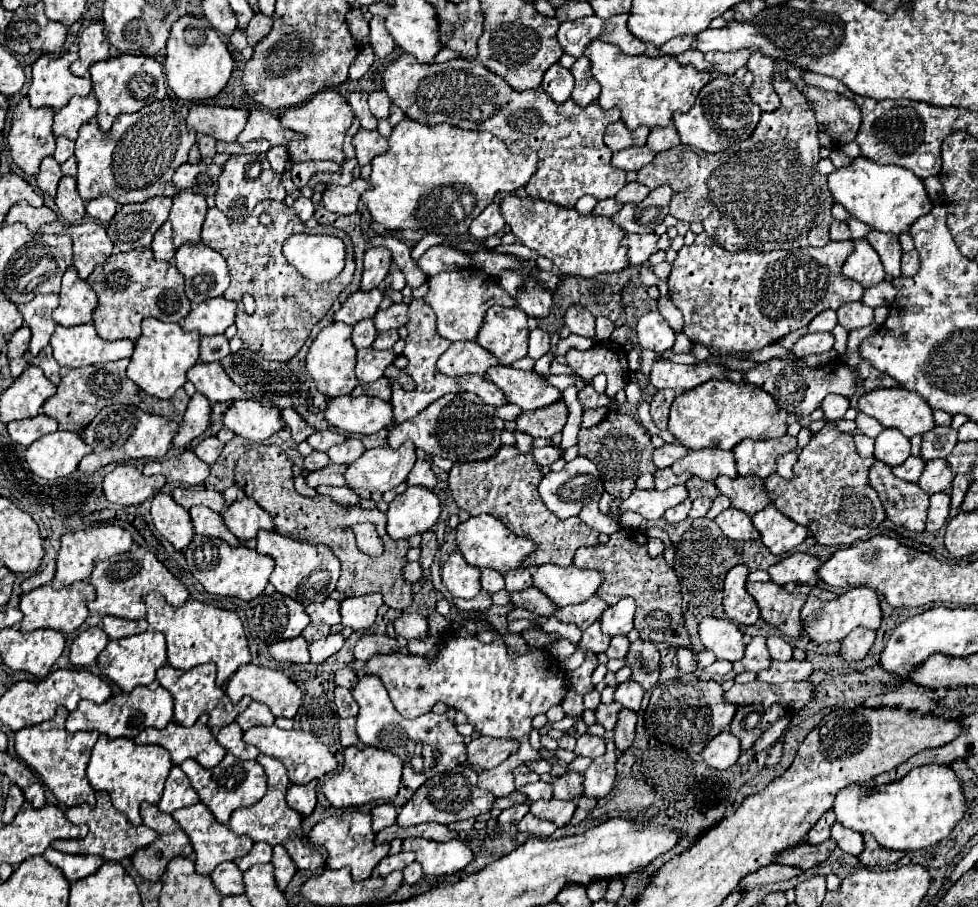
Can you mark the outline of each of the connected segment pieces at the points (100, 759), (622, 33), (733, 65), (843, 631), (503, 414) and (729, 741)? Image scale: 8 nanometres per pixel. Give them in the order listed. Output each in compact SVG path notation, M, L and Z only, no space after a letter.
M99 737L87 763L87 779L95 791L107 791L113 807L121 811L129 823L141 825L139 805L143 801L157 805L163 793L163 783L173 767L169 753L159 745L135 745L131 739Z
M617 15L609 19L601 17L581 17L577 21L567 21L561 23L557 31L557 41L563 47L565 53L573 57L581 57L583 49L591 39L607 41L617 47L621 47L623 53L627 55L639 55L645 51L645 43L633 37L627 29L627 15Z
M747 49L733 51L733 53L705 53L705 61L709 61L713 69L721 75L735 75L739 67L747 65L749 55L751 53Z
M855 587L847 593L839 595L833 601L821 601L815 595L809 595L807 603L801 609L801 621L803 621L803 633L811 641L817 643L829 643L829 641L843 641L855 627L869 627L877 629L881 623L881 609L877 593L869 587Z
M505 403L505 405L497 407L497 415L501 419L517 419L517 415L521 415L521 409L517 409L517 405L513 405L513 403Z
M723 731L717 737L713 737L701 751L705 765L713 769L727 769L735 765L739 759L739 753L741 753L739 739L729 731Z

